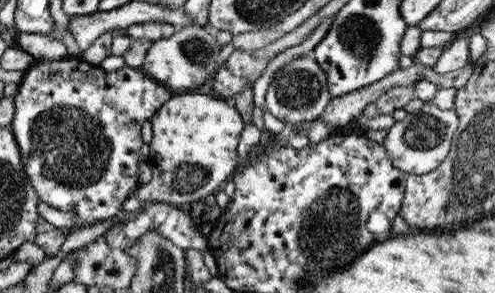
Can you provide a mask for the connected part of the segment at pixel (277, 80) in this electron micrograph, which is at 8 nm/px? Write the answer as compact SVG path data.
M306 53L286 63L272 74L265 93L264 111L268 111L270 115L276 117L276 121L285 126L287 123L293 124L315 119L323 110L324 103L330 98L324 72L312 55Z

